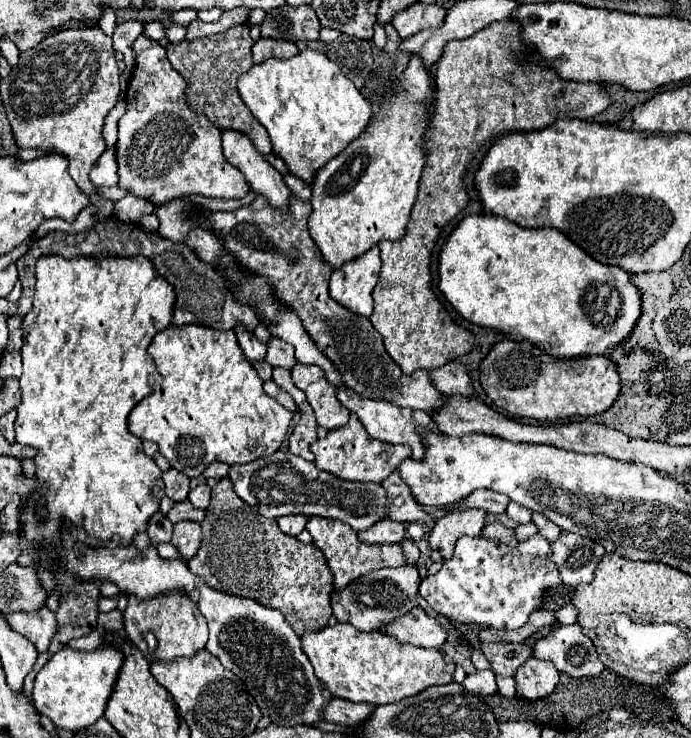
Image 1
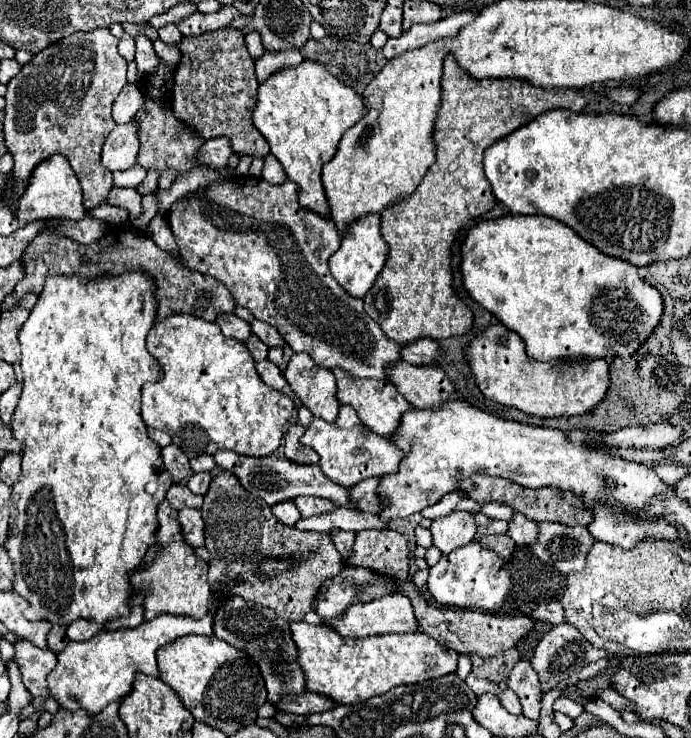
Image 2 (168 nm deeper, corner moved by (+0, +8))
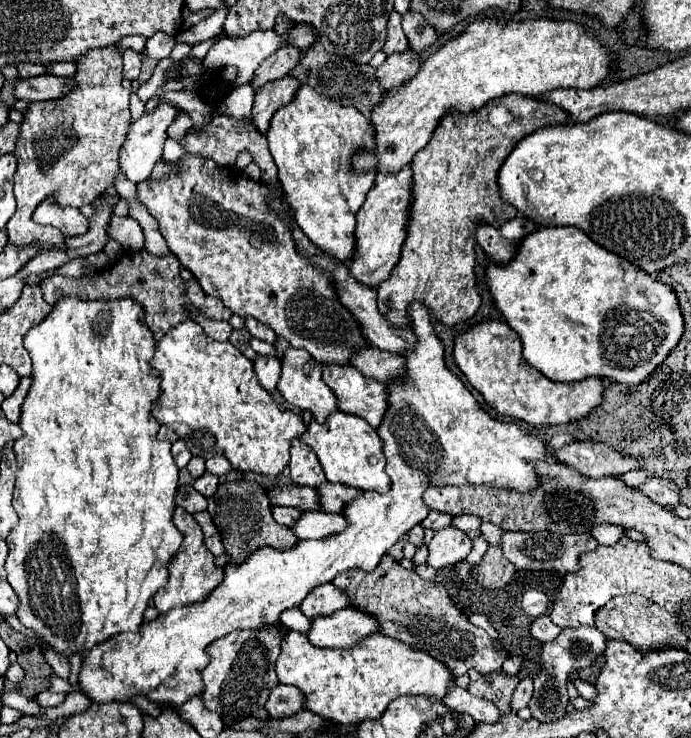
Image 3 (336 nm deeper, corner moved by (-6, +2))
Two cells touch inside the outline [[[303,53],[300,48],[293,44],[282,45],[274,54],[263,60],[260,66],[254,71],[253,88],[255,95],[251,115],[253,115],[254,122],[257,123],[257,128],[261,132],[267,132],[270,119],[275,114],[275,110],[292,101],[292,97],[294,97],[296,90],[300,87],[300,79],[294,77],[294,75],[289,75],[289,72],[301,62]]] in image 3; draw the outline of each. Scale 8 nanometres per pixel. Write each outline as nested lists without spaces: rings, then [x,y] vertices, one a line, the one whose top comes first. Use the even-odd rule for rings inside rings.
[[[285,44],[278,48],[274,54],[263,60],[260,66],[254,71],[253,88],[257,90],[266,82],[279,80],[289,75],[297,64],[301,62],[303,51],[293,44]]]
[[[287,75],[279,80],[266,82],[255,90],[251,115],[254,117],[254,122],[257,123],[258,130],[263,133],[267,132],[275,110],[292,101],[292,97],[294,97],[300,85],[298,77]]]

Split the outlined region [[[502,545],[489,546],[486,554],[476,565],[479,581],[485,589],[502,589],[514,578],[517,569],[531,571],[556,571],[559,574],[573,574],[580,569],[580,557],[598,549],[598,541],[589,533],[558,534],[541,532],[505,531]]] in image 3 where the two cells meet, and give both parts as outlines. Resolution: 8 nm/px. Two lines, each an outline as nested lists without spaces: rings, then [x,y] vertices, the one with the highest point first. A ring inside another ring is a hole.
[[[543,530],[541,532],[505,531],[501,543],[506,559],[516,569],[531,571],[556,571],[559,574],[573,574],[580,569],[580,557],[584,553],[598,549],[598,541],[589,533],[558,534]]]
[[[497,545],[488,547],[486,554],[476,565],[476,571],[482,586],[495,591],[510,583],[517,569],[510,560],[506,559],[502,547]]]

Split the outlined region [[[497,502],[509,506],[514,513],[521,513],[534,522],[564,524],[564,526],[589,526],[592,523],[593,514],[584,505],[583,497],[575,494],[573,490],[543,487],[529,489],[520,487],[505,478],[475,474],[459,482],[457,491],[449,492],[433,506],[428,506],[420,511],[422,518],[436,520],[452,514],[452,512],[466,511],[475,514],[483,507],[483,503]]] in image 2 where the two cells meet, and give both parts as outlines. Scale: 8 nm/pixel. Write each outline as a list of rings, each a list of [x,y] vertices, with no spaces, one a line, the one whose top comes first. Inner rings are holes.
[[[475,474],[459,482],[457,491],[472,497],[472,500],[479,503],[497,502],[509,506],[514,513],[521,513],[534,522],[542,523],[550,521],[552,523],[564,524],[564,526],[589,526],[592,523],[593,514],[584,505],[583,497],[575,494],[573,490],[543,487],[529,489],[520,487],[505,478],[488,476],[485,474]]]
[[[455,491],[444,495],[442,499],[438,500],[433,506],[428,506],[420,511],[422,518],[429,520],[436,520],[452,514],[452,512],[466,511],[475,514],[483,507],[483,503],[472,500],[472,497],[464,495],[463,492]]]

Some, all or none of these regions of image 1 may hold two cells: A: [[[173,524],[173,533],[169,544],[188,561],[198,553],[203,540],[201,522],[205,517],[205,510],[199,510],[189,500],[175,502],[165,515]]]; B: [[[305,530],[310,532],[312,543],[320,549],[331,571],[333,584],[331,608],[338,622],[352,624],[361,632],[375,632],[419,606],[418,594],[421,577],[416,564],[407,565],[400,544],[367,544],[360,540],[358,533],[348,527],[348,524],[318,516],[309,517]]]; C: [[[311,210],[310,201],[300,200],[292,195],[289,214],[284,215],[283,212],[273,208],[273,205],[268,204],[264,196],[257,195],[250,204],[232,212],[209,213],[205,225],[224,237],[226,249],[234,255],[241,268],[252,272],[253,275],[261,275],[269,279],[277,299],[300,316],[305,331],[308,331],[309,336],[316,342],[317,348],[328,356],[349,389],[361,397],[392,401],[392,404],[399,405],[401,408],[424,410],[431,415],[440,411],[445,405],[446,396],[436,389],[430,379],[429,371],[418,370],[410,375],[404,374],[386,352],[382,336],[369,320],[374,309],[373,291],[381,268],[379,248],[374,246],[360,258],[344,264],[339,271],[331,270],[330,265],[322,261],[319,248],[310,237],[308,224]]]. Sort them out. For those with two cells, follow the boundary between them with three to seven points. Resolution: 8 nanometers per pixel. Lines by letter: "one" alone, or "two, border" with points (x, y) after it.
A: two, border (200, 523), (183, 520), (173, 524)
B: two, border (406, 565), (384, 567), (364, 573), (333, 595)
C: two, border (332, 270), (328, 280), (329, 295), (347, 309), (369, 318)

